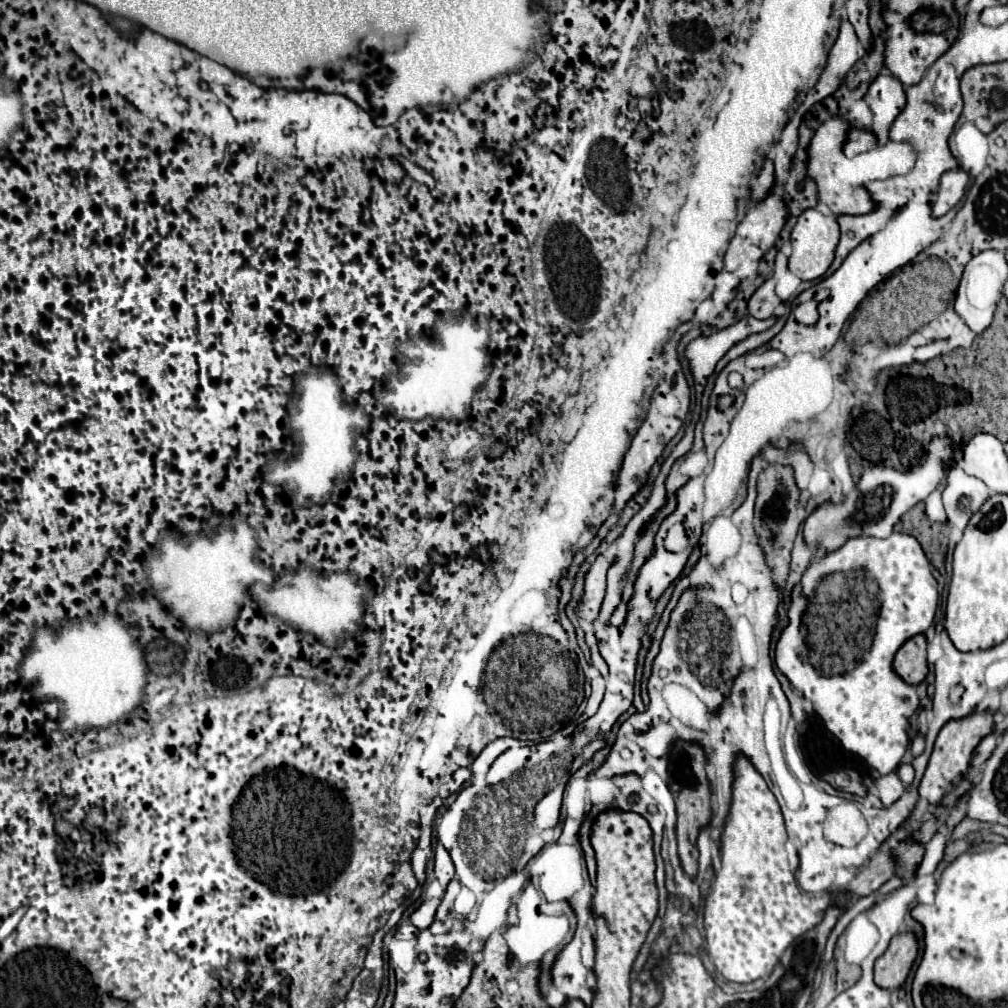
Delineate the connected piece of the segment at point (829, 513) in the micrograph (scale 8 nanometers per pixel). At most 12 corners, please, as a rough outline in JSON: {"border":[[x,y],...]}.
{"border":[[935,437],[923,465],[873,465],[841,505],[805,521],[823,551],[849,537],[889,537],[945,477],[951,441]]}

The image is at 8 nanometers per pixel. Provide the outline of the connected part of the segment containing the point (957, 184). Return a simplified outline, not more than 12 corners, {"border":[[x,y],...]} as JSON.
{"border":[[943,173],[933,217],[945,215],[965,195],[969,173]]}

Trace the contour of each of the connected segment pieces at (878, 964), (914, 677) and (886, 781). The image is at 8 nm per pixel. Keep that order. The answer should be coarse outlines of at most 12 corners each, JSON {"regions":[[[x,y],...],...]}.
{"regions":[[[911,933],[875,961],[875,985],[899,989],[917,959]],[[915,635],[895,653],[893,669],[911,685],[927,675],[927,639]],[[897,773],[875,781],[881,803],[889,807],[905,793]]]}

